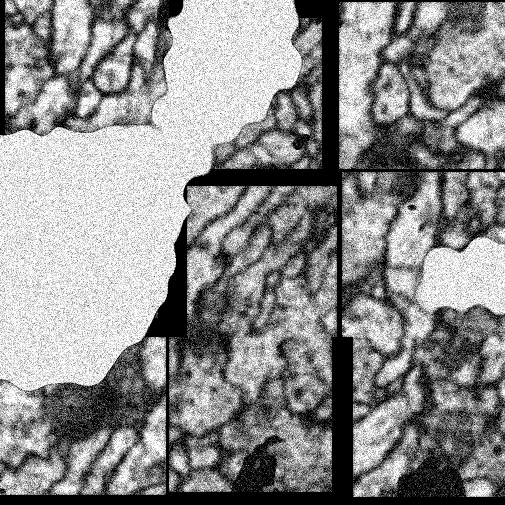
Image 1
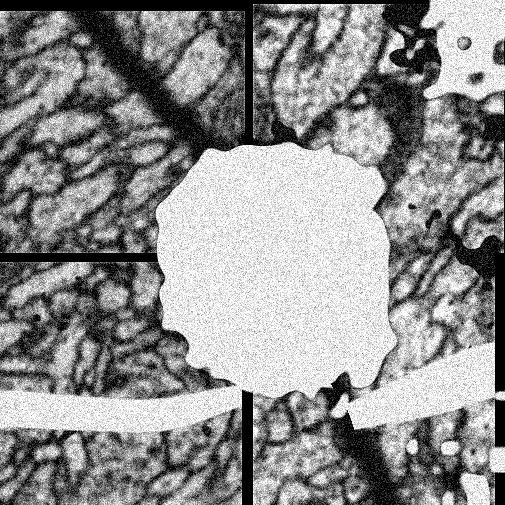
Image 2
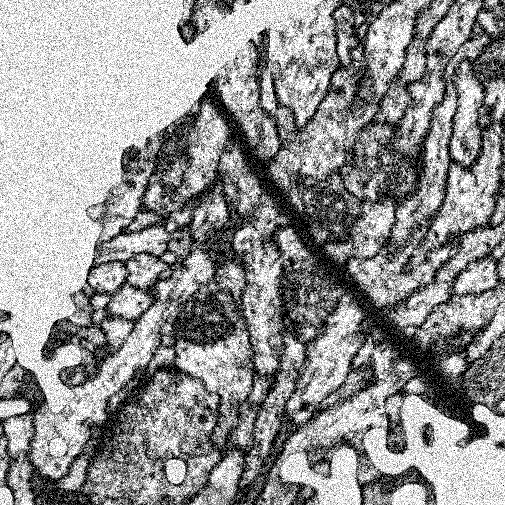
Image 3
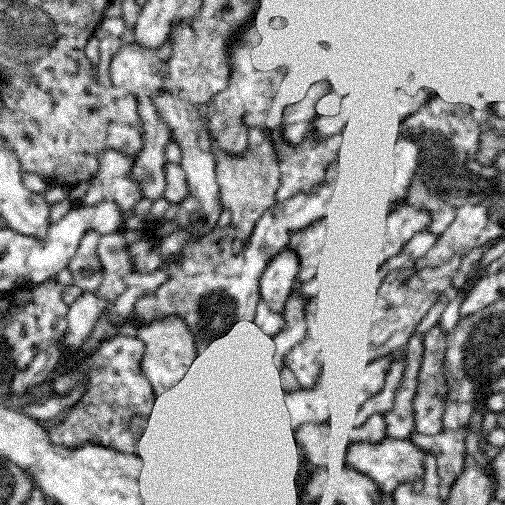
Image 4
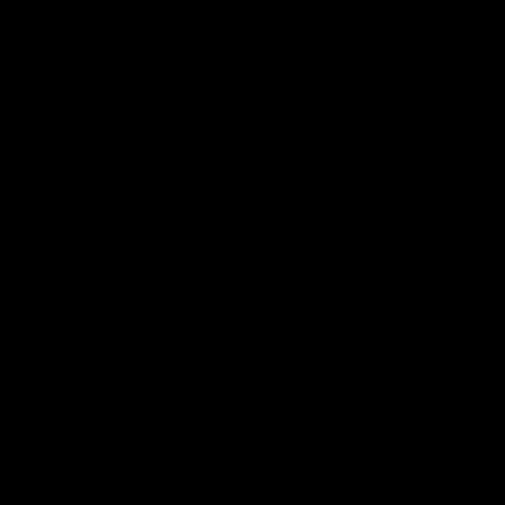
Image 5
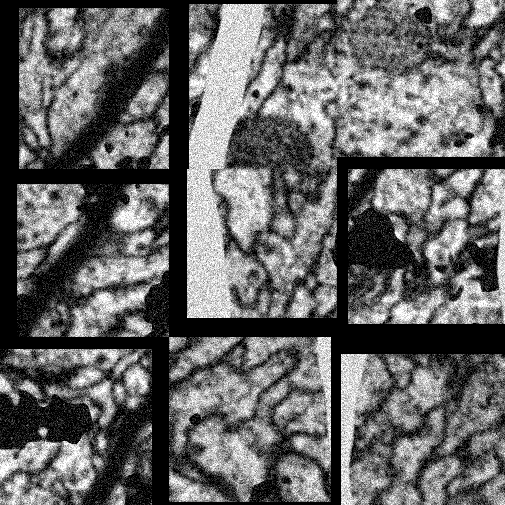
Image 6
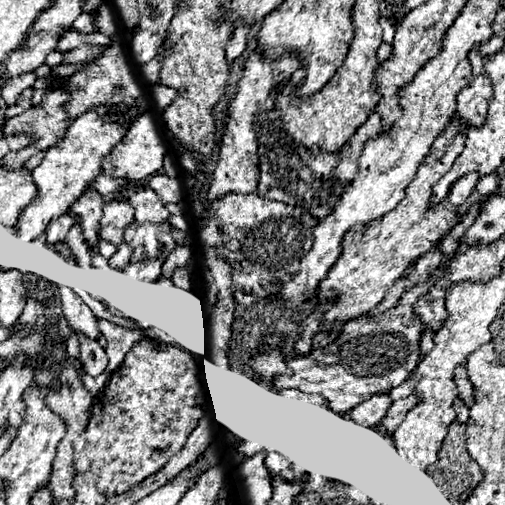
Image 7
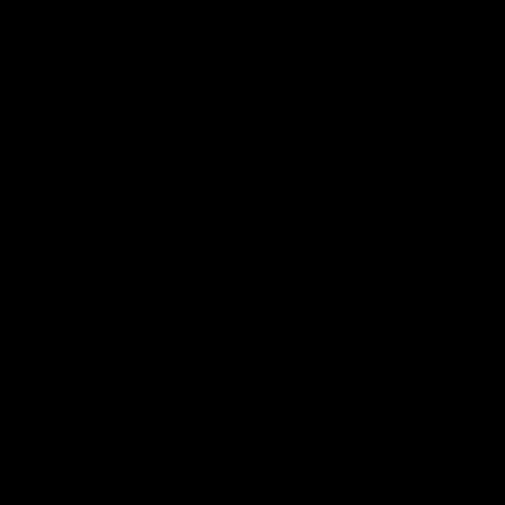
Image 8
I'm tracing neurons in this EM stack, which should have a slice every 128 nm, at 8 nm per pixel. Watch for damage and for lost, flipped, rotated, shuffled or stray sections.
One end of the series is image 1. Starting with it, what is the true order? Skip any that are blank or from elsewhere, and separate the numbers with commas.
1, 2, 7, 3, 4, 6

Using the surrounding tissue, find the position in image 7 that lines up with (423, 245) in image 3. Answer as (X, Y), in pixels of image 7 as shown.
(430, 205)

